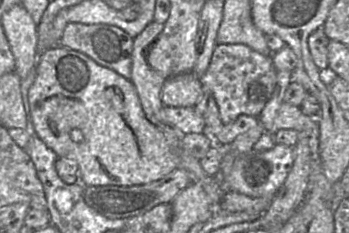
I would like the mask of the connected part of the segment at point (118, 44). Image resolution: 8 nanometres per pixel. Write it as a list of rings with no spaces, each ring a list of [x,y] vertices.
[[[68,23],[59,45],[79,51],[130,80],[133,42],[133,37],[114,25]]]

